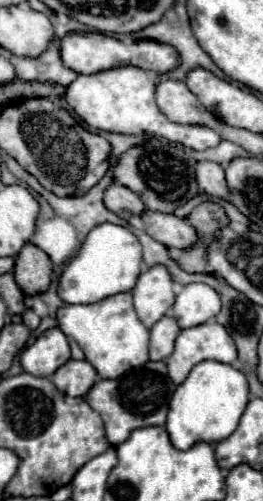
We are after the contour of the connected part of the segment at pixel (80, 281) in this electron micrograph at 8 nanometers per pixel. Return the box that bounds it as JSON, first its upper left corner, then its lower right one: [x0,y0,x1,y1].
[58,223,142,303]

